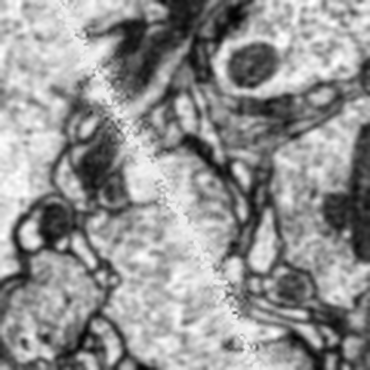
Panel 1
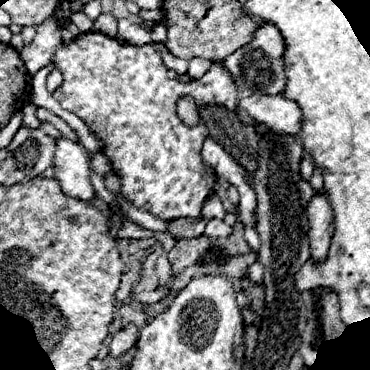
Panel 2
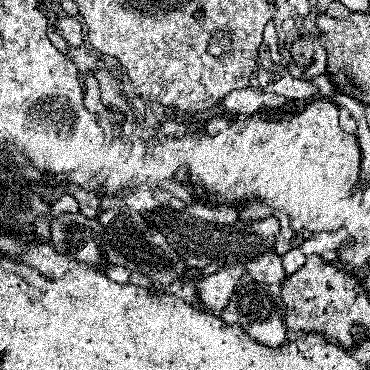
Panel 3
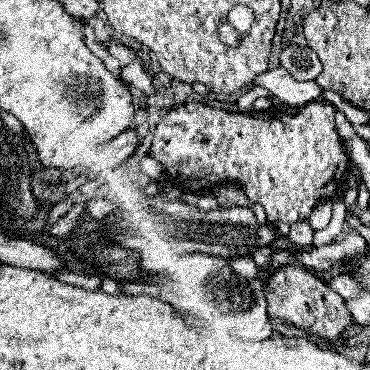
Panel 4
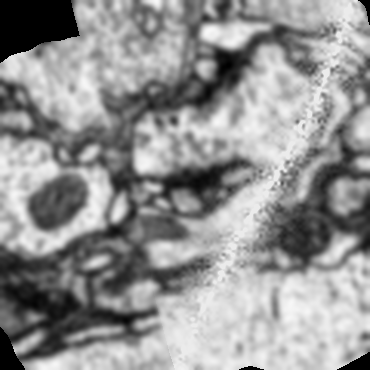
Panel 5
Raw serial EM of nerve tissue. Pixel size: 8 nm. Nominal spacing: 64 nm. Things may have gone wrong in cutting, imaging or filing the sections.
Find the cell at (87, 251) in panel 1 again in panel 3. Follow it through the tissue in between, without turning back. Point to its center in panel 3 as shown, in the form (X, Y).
(294, 261)

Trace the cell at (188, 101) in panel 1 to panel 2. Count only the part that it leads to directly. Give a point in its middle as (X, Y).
(217, 227)

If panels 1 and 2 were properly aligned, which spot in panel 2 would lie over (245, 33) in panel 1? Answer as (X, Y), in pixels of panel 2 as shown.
(225, 347)

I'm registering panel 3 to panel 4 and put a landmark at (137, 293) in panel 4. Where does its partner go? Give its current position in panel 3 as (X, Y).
(158, 284)

